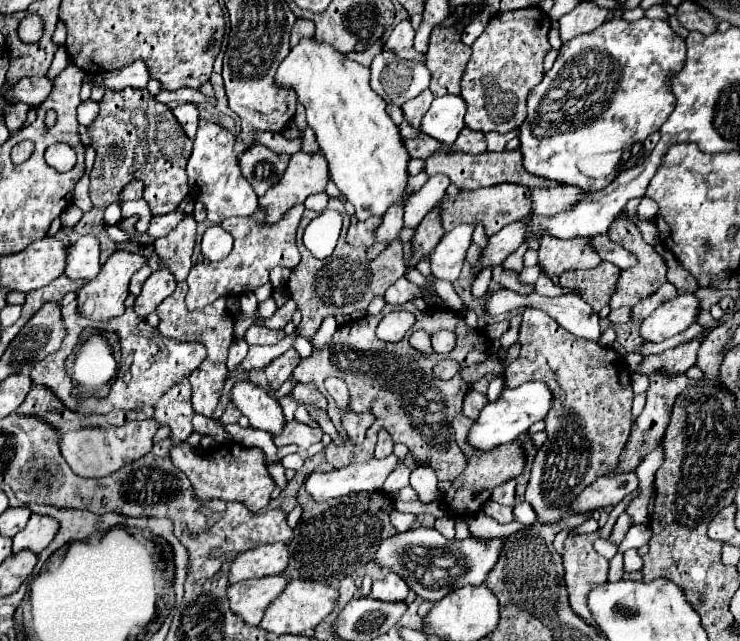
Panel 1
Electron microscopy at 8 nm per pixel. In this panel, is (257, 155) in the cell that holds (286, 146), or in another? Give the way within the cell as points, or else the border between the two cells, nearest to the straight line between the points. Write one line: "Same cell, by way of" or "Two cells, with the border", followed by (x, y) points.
Two cells, with the border (254, 143), (262, 143), (264, 144), (264, 146), (270, 148), (270, 150), (276, 151), (276, 154), (290, 155)

